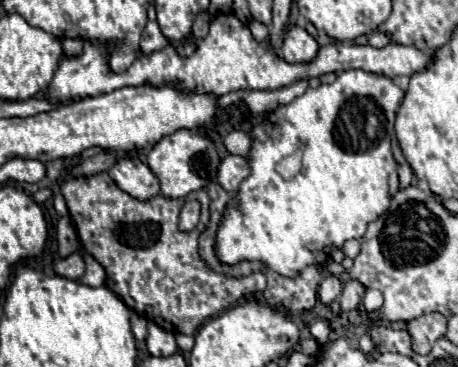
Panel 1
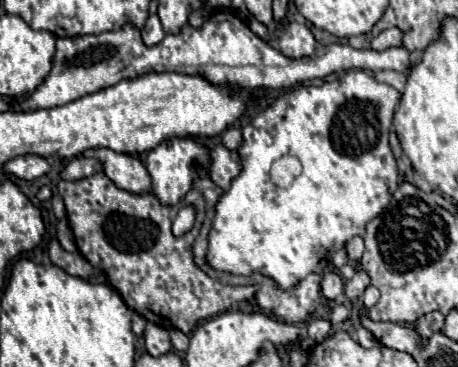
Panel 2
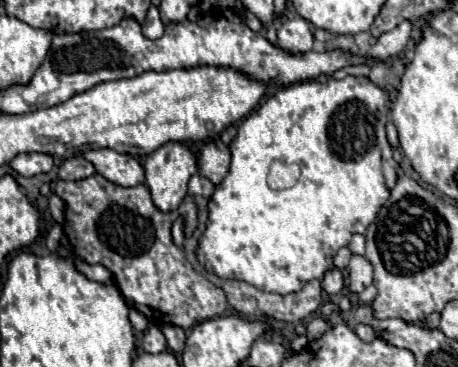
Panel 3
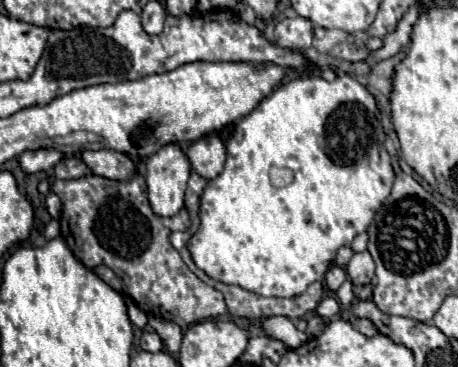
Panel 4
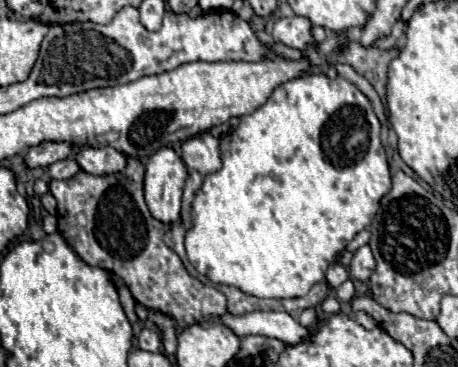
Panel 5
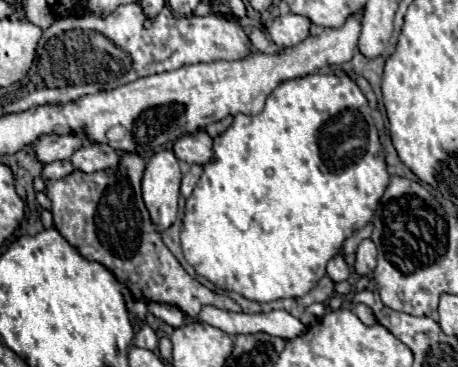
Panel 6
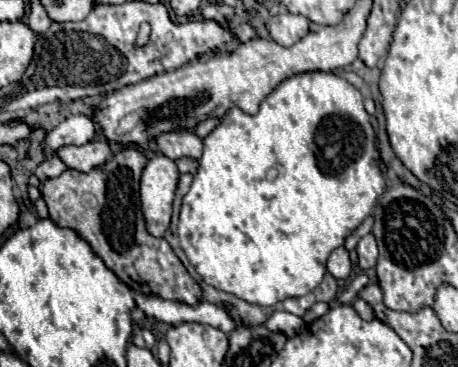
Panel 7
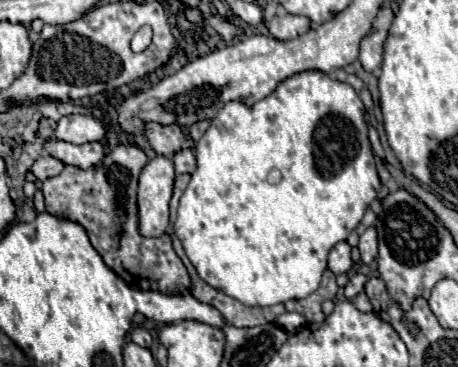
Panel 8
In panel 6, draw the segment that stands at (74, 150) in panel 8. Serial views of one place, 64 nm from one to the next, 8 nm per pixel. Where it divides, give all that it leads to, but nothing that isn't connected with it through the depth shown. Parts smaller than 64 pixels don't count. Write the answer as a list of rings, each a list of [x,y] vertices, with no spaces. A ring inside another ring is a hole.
[[[90,144],[90,146],[82,146],[78,148],[70,162],[74,164],[76,170],[82,172],[98,172],[98,170],[108,170],[118,166],[118,152],[114,148],[110,148],[108,144]]]

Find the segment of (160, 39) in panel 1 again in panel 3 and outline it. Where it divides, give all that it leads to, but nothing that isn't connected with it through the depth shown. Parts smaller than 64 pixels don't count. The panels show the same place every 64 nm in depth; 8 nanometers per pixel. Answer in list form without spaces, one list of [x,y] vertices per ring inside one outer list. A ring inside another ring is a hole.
[[[150,6],[150,12],[146,16],[146,22],[142,24],[142,34],[148,38],[148,40],[158,40],[162,34],[164,34],[164,24],[160,20],[160,14],[158,14],[158,8]]]

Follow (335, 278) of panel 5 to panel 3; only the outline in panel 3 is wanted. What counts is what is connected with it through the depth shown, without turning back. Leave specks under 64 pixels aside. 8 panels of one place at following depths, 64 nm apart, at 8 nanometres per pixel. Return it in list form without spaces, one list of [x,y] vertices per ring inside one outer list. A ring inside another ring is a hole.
[[[334,268],[334,270],[328,270],[328,272],[324,274],[324,278],[322,278],[322,288],[324,288],[324,292],[330,294],[330,296],[340,294],[342,288],[344,288],[344,276],[342,276],[342,272],[336,270],[336,268]]]

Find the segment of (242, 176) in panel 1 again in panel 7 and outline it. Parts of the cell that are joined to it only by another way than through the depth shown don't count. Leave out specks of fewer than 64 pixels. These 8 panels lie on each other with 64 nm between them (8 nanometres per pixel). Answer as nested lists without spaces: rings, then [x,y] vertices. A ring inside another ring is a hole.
[[[188,130],[168,132],[168,136],[160,136],[160,140],[156,142],[162,154],[170,156],[172,160],[180,160],[180,158],[200,160],[202,150],[204,150],[202,138],[196,132],[188,132]]]

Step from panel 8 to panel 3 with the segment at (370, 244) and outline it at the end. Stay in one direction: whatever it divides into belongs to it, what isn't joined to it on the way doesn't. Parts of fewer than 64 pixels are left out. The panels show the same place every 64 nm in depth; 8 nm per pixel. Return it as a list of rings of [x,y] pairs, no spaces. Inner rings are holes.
[[[352,256],[348,270],[350,270],[348,290],[352,294],[360,294],[366,286],[372,284],[372,266],[368,264],[368,260],[364,256]]]

